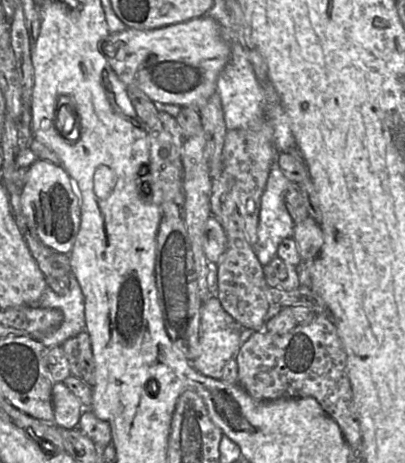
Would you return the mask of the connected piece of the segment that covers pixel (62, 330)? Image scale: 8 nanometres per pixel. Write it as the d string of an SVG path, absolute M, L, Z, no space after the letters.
M72 271L67 294L58 295L47 285L35 306L59 309L63 313L59 328L40 341L46 348L61 347L69 338L86 331L84 296Z

